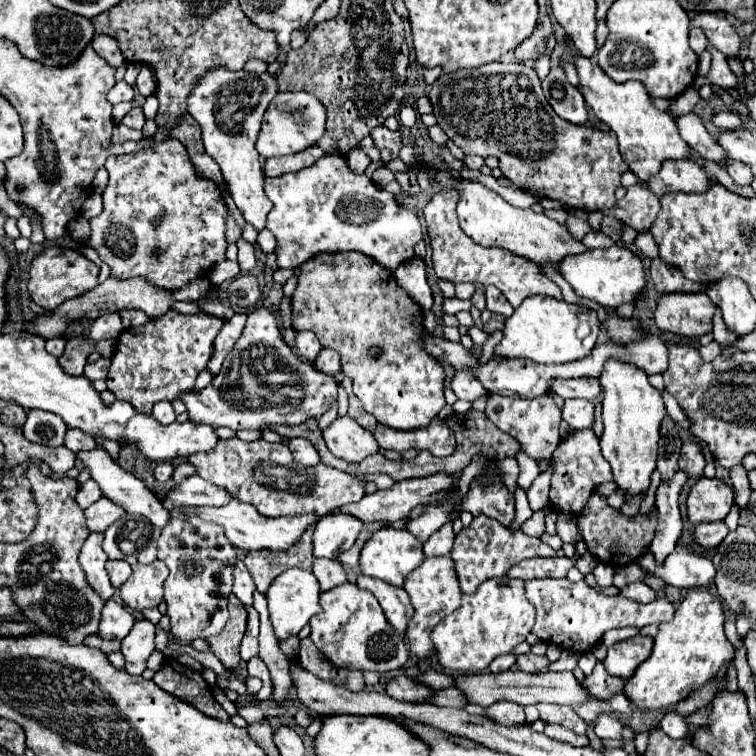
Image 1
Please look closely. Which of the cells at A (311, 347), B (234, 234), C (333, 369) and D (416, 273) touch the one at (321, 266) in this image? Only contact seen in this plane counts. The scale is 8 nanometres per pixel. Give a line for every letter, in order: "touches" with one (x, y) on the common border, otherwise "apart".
A: touches (314, 335)
B: apart
C: touches (339, 356)
D: touches (407, 292)

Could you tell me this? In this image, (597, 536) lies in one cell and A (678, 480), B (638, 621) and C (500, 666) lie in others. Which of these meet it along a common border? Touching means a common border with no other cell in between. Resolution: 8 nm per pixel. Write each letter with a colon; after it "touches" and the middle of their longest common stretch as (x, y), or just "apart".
A: touches (654, 530)
B: apart
C: apart

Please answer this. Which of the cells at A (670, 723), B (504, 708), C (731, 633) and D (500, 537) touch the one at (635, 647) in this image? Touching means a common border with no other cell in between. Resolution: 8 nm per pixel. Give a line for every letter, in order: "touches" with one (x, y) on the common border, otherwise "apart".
A: apart
B: apart
C: apart
D: apart

